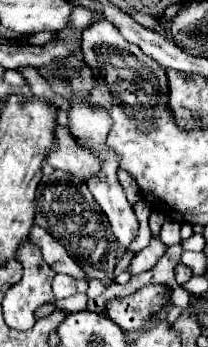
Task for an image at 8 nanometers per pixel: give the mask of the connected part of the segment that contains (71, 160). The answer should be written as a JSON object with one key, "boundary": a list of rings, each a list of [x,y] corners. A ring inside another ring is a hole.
{"boundary":[[[58,126],[56,138],[58,150],[48,156],[48,164],[76,176],[80,182],[86,184],[86,180],[90,180],[90,176],[98,172],[98,160],[94,160],[94,156],[90,156],[86,148],[78,148],[78,144],[74,144],[68,128]]]}

